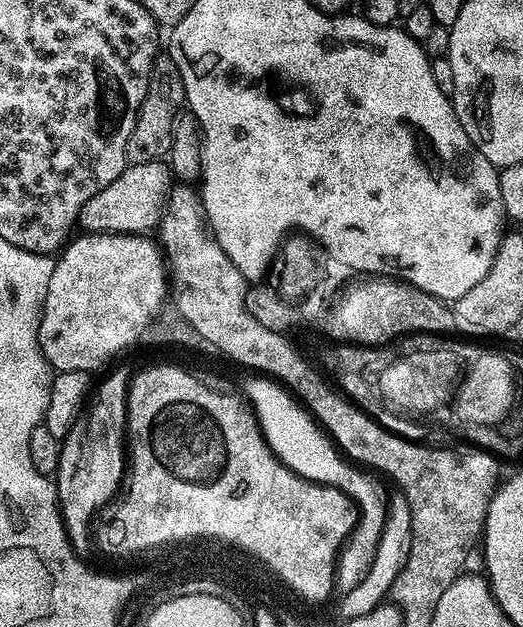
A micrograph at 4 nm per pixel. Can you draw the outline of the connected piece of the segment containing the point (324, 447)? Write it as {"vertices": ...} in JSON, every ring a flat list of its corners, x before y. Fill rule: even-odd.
{"vertices":[[263,375,252,377,255,378,248,383,245,397,255,414,255,418,259,420,259,426,263,428,263,437,269,443,271,450,293,472,301,474,308,481,318,481,320,485,331,485,335,489,341,490,361,510,361,519,356,520,355,523,357,532,354,533,353,549,349,559,344,559,341,563,343,566,343,587,338,592,344,595,347,593,347,581,351,581,351,577,347,577,347,573,352,573,355,576,355,581,361,583,359,573,363,573,363,569,367,569,367,561,373,561,371,549,376,551,375,537,378,539,381,537,382,527,384,527,386,519,387,502,384,490,379,490,366,477,368,474,362,468,344,460,330,436,320,428,315,418,294,396,287,401,291,393,280,382,268,379]]}

